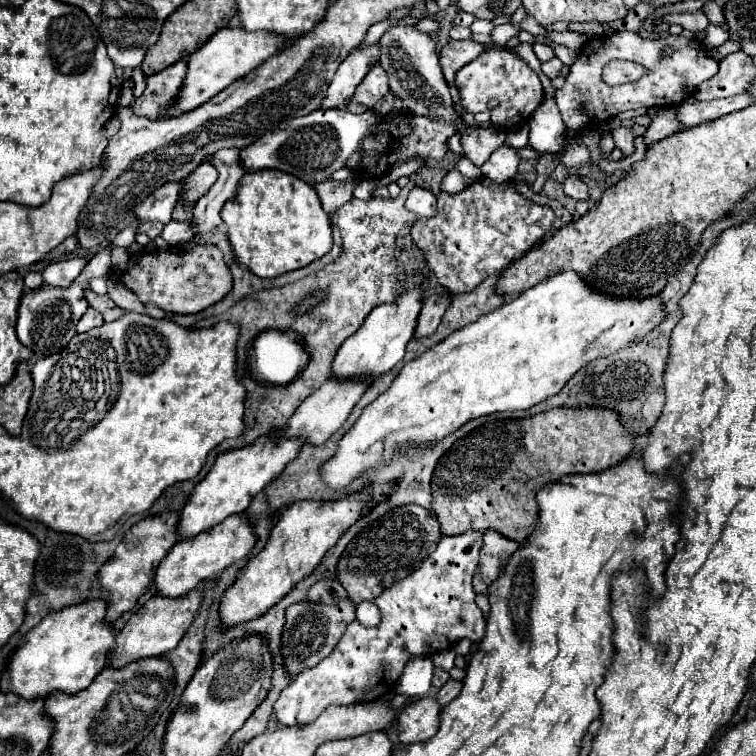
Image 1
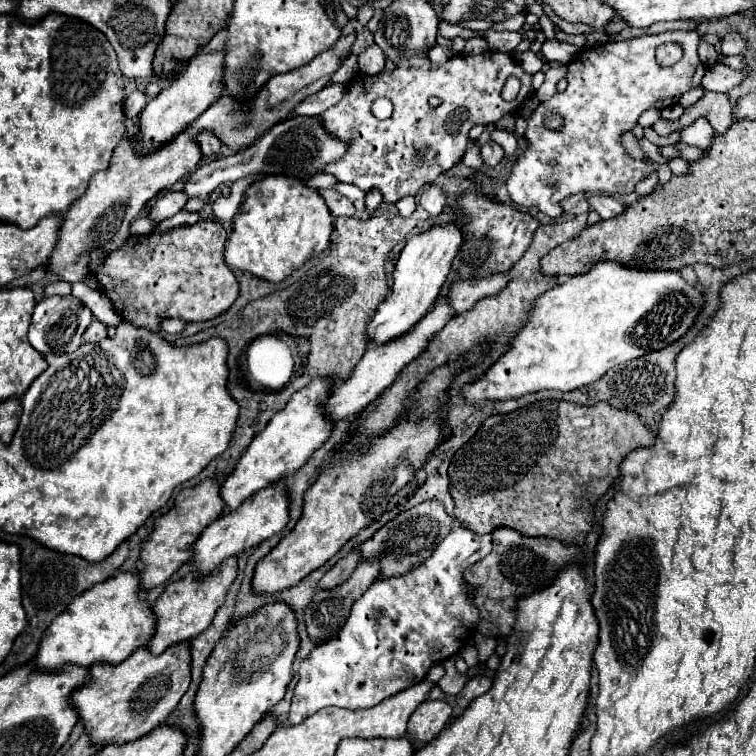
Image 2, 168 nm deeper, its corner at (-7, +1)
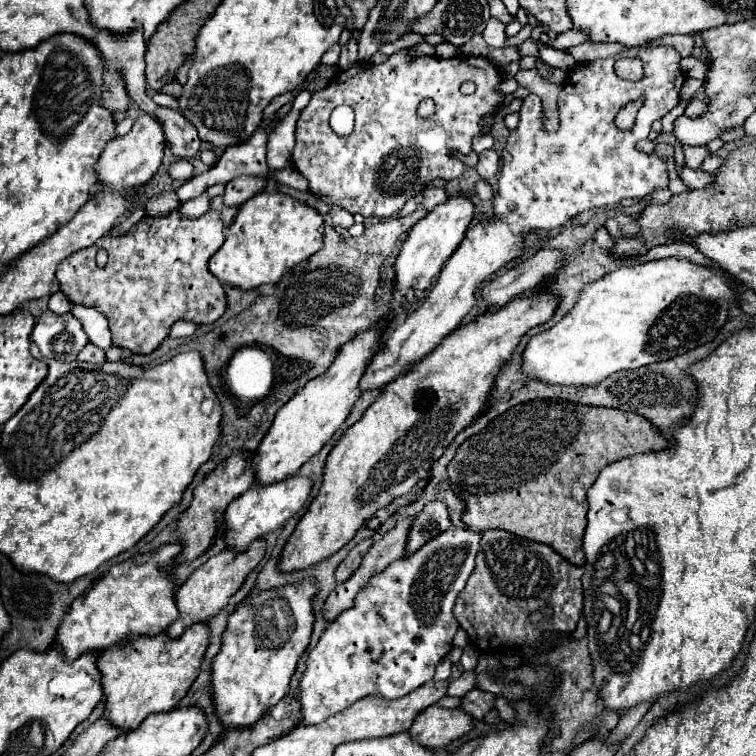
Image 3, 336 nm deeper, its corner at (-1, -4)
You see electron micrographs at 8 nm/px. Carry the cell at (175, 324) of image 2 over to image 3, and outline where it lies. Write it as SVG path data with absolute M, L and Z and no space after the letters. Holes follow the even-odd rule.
M177 321L177 323L171 327L171 335L169 335L169 337L189 337L189 335L193 335L195 329L197 329L197 323Z

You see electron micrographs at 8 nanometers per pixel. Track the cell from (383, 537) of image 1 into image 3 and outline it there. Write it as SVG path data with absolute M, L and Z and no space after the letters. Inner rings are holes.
M441 501L427 503L425 509L413 521L413 527L409 531L409 541L407 541L407 553L415 553L431 537L437 537L449 527L451 527L451 519L447 507Z

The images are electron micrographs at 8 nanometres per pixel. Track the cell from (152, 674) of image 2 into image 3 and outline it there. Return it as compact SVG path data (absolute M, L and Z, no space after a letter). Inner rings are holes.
M195 623L177 639L159 633L155 637L135 635L127 643L119 643L99 653L99 669L103 673L103 689L107 695L105 715L115 727L135 729L149 713L171 711L189 691L199 675L199 661L207 651L207 623Z

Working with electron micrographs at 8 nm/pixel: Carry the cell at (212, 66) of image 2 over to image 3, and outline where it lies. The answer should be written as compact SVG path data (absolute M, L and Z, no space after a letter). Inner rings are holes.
M143 113L125 137L115 137L113 141L105 145L103 153L99 155L99 161L95 163L97 183L101 187L111 189L113 193L139 189L141 185L149 183L151 177L157 173L163 159L163 149L165 149L165 137L163 137L163 129L159 121L153 115Z

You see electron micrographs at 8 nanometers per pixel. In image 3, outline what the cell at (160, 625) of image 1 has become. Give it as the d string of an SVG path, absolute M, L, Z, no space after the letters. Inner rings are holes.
M259 539L251 543L243 553L235 553L235 549L225 549L219 555L211 557L205 565L201 565L179 589L177 589L177 607L179 607L179 617L169 625L165 631L169 637L179 637L189 625L207 621L209 617L217 615L229 601L233 593L239 591L239 585L247 579L247 575L261 563L265 557L265 539Z

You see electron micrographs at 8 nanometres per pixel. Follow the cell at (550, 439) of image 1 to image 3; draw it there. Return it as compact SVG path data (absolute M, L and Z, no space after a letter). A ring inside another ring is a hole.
M535 399L521 403L495 417L487 429L469 437L449 463L449 485L463 497L467 511L463 523L469 529L505 529L513 535L551 545L571 565L583 565L585 553L581 547L587 525L587 489L595 483L601 467L615 463L635 453L663 451L669 441L645 417L609 407L575 405L565 399Z

